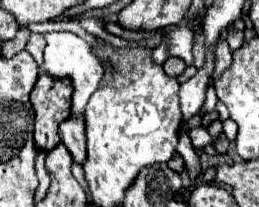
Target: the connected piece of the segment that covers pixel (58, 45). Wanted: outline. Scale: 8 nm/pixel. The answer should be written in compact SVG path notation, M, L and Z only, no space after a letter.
M49 32L45 34L47 46L45 46L45 64L43 70L51 74L53 78L71 78L73 80L73 114L83 114L87 100L97 90L101 78L103 78L103 64L93 52L93 46L87 44L83 38L71 32Z

